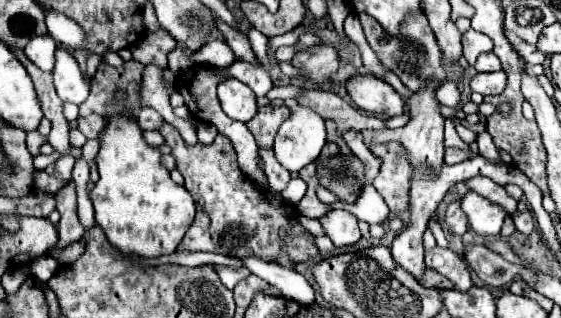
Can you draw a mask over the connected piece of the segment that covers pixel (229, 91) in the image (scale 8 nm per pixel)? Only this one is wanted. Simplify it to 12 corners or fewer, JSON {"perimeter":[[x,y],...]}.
{"perimeter":[[238,79],[218,87],[224,113],[248,123],[258,113],[254,91]]}

